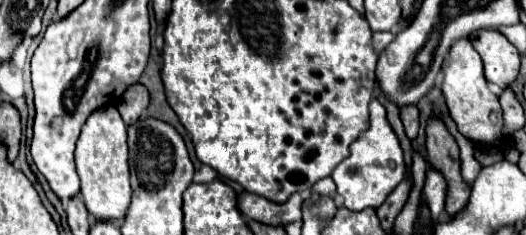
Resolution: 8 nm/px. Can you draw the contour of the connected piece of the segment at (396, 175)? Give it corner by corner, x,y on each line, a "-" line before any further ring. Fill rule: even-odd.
374,99
369,105
369,111
370,129
362,133
358,141
354,141
350,157
346,157
332,171
332,179
336,183
338,195
342,197
342,205
356,213
368,207
378,209
386,201
386,197
398,187
398,183
404,179
404,173
406,173
402,147
386,119
386,109
382,107
378,99

